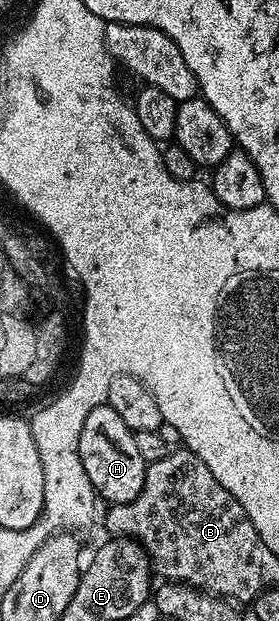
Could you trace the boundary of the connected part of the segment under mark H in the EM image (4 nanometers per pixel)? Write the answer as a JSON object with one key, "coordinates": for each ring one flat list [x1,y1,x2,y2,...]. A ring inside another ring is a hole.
{"coordinates":[[107,404,89,410,89,418,85,418,85,426,81,426,79,439,81,462,85,466,85,474,89,474,89,482,93,482,96,493,107,499,108,505,133,502,141,488,145,486,147,461,141,458,137,450,135,433]]}

